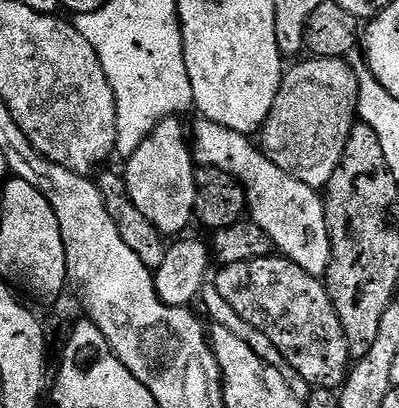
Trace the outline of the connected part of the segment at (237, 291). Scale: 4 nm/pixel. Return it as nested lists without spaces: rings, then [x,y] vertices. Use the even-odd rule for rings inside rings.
[[[284,257],[243,261],[230,267],[222,266],[220,270],[215,278],[215,284],[224,301],[235,309],[235,313],[243,321],[247,321],[248,325],[270,338],[290,363],[290,367],[295,369],[295,372],[299,373],[313,389],[337,389],[348,380],[351,370],[349,338],[335,309],[333,298],[329,295],[329,288],[318,276],[299,269],[299,265]]]

